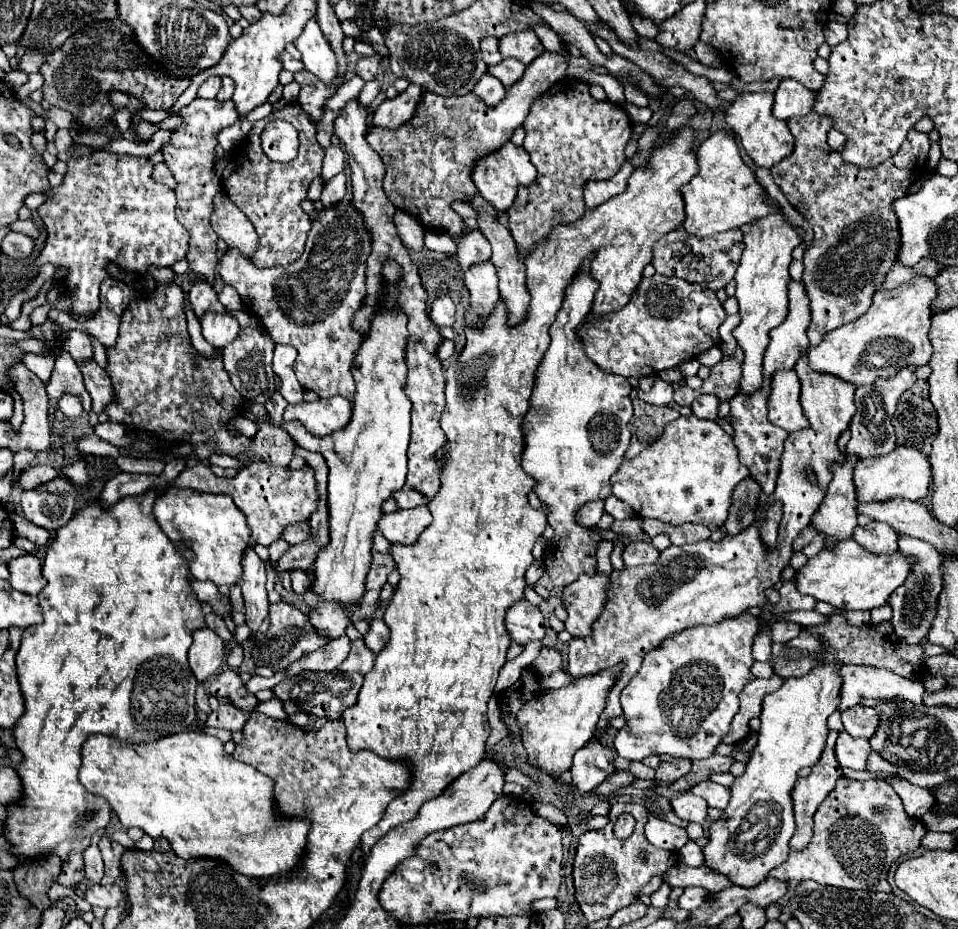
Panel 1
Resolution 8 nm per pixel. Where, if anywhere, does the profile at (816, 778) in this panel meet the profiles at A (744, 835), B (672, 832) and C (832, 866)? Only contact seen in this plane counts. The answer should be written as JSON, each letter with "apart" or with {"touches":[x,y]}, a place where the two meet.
{"A":{"touches":[793,814]},"B":"apart","C":{"touches":[813,816]}}

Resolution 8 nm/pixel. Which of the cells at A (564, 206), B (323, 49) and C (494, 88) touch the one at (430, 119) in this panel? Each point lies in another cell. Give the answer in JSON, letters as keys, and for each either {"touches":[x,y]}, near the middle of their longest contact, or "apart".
{"A":{"touches":[540,97]},"B":"apart","C":{"touches":[485,101]}}

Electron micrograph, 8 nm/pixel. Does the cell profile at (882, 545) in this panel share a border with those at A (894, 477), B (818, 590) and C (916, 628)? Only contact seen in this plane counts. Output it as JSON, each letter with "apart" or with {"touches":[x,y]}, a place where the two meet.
{"A":"apart","B":{"touches":[869,550]},"C":{"touches":[897,543]}}

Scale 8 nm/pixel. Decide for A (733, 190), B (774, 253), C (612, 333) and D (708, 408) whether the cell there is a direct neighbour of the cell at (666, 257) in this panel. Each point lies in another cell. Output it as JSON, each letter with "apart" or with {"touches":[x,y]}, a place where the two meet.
{"A":{"touches":[707,236]},"B":{"touches":[742,253]},"C":{"touches":[686,280]},"D":"apart"}

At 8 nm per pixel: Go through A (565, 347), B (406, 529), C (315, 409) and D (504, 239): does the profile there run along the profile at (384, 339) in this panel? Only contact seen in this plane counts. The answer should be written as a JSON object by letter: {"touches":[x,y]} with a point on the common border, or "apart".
{"A":"apart","B":{"touches":[378,521]},"C":{"touches":[328,433]},"D":"apart"}

